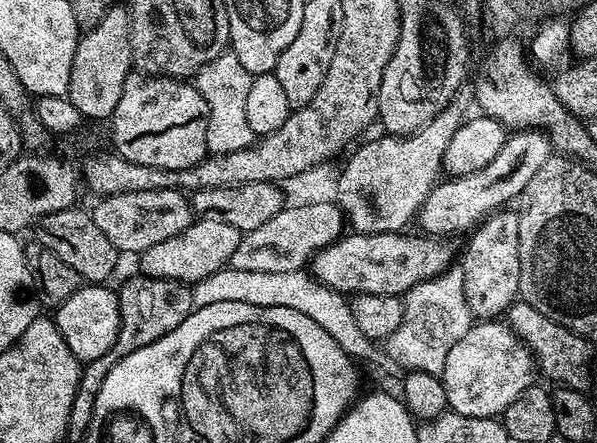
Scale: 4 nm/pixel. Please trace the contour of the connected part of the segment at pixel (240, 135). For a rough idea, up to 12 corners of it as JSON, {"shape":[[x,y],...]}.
{"shape":[[232,50],[193,77],[208,102],[206,151],[255,143],[254,77]]}

